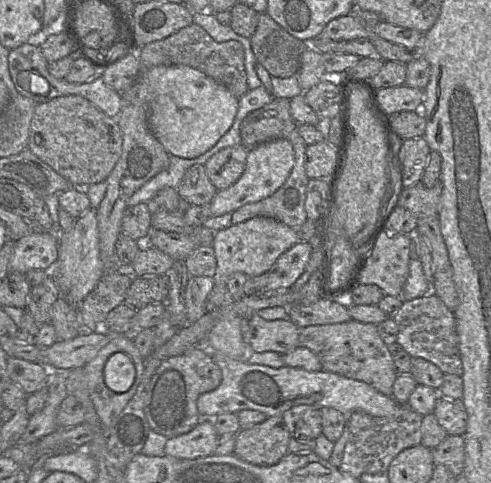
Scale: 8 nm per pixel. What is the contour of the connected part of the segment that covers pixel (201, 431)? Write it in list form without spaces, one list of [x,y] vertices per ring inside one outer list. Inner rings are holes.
[[[202,419],[191,431],[169,438],[165,445],[165,455],[178,459],[212,455],[218,437],[212,419]]]

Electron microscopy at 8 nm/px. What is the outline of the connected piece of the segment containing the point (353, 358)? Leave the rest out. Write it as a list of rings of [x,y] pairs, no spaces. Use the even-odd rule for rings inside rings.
[[[351,319],[343,323],[306,326],[298,330],[298,344],[317,355],[322,370],[365,382],[380,393],[392,396],[398,373],[391,349],[381,339],[377,325]]]

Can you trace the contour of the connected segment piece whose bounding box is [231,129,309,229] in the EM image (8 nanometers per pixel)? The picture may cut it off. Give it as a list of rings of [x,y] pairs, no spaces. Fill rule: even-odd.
[[[298,129],[293,130],[287,137],[294,150],[294,165],[285,182],[270,196],[257,202],[248,203],[232,212],[232,224],[238,224],[257,216],[269,217],[293,229],[299,228],[308,218],[305,211],[307,183],[306,174],[306,143],[299,135]]]

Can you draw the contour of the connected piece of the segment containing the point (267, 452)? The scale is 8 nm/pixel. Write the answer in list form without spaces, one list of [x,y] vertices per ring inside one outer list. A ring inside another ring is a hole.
[[[282,416],[267,417],[261,423],[241,429],[235,440],[234,454],[240,459],[260,466],[277,464],[289,453],[289,441],[291,434],[288,431]]]

